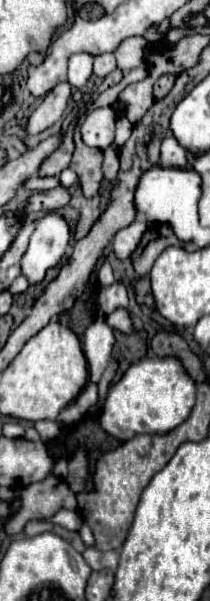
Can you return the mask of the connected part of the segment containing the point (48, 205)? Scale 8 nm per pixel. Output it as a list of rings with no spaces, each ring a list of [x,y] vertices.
[[[57,185],[49,191],[41,191],[41,193],[35,193],[25,211],[57,211],[61,207],[65,207],[67,203],[71,201],[71,193],[67,191],[67,187],[63,185]]]

